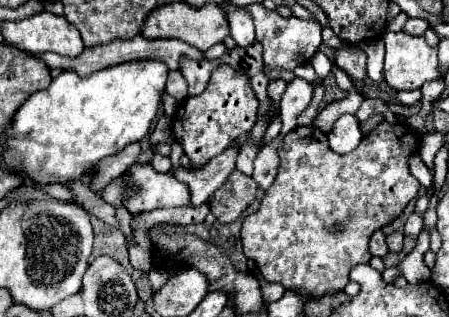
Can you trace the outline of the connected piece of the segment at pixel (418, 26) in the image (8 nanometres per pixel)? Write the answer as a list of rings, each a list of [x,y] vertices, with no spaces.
[[[409,18],[403,30],[407,30],[407,34],[411,36],[423,36],[427,28],[429,28],[429,22],[425,18]]]

